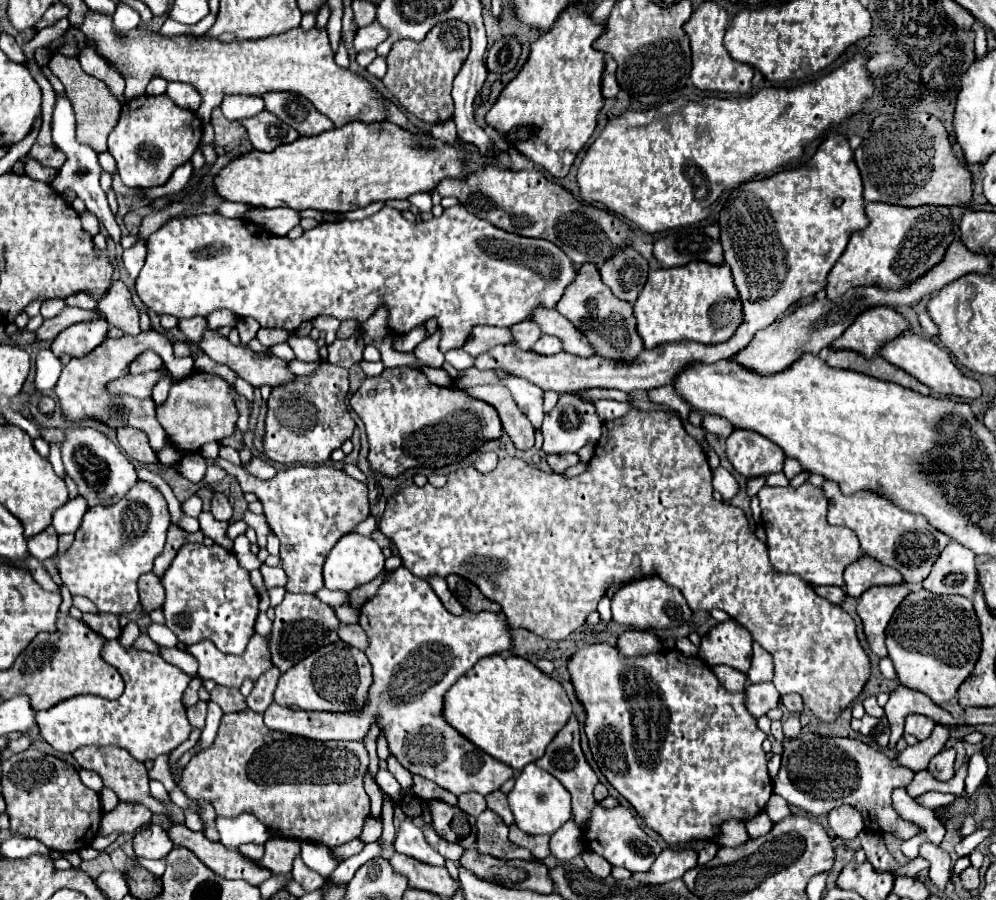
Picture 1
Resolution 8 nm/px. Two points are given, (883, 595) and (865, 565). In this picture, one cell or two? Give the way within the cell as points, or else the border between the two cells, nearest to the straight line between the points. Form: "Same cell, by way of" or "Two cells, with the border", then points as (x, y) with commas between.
Two cells, with the border (858, 599), (866, 590), (868, 590), (868, 588), (871, 588), (872, 586), (894, 585), (901, 584), (903, 582)

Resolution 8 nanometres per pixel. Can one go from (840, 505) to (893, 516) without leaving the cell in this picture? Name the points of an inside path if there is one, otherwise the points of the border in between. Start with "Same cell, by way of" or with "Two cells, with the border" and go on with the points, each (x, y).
Same cell, by way of (875, 521)

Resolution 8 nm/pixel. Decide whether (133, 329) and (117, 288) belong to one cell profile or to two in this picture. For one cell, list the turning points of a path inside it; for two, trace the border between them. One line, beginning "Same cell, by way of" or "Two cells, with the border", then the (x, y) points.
Same cell, by way of (120, 309)

